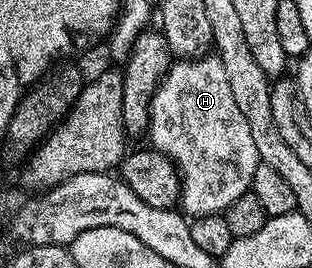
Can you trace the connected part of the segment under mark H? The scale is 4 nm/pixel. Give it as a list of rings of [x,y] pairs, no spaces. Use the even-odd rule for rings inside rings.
[[[207,53],[196,59],[183,59],[175,62],[173,66],[171,66],[170,71],[164,77],[164,81],[156,89],[156,93],[152,97],[150,125],[148,128],[148,136],[149,135],[149,146],[162,155],[170,156],[171,161],[173,161],[175,167],[178,169],[180,176],[180,207],[187,216],[197,217],[200,215],[223,214],[230,208],[232,201],[236,201],[236,197],[245,195],[250,191],[252,177],[256,173],[260,160],[256,153],[256,145],[252,142],[252,129],[248,129],[248,117],[244,117],[240,105],[236,105],[236,97],[232,97],[232,85],[228,85],[228,73],[224,73],[224,65],[221,60],[218,59],[217,54]]]

